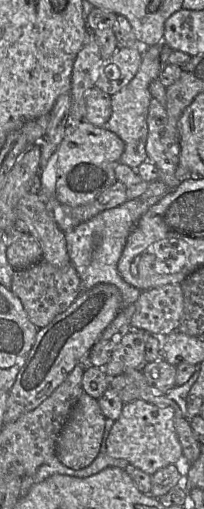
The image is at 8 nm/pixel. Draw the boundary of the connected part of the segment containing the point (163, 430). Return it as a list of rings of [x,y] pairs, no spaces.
[[[142,399],[124,404],[120,417],[114,421],[110,430],[106,447],[110,457],[127,460],[130,465],[149,475],[176,464],[183,457],[174,426],[174,410]]]

